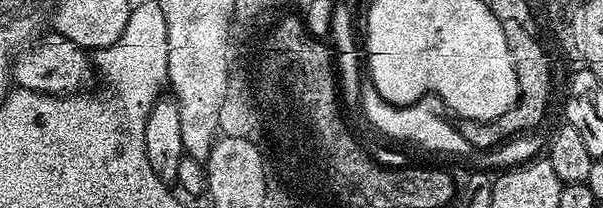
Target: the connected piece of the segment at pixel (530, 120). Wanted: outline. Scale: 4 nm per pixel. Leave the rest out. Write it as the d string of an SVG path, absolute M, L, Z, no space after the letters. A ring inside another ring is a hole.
M504 25L505 42L509 42L509 54L513 58L513 70L517 74L517 86L519 87L519 99L505 114L501 114L496 120L484 120L482 122L463 122L458 125L459 132L466 142L472 144L475 150L489 148L498 149L504 142L526 134L530 128L540 127L544 123L542 119L543 104L548 97L547 65L544 63L543 53L532 43L530 36L516 25Z

